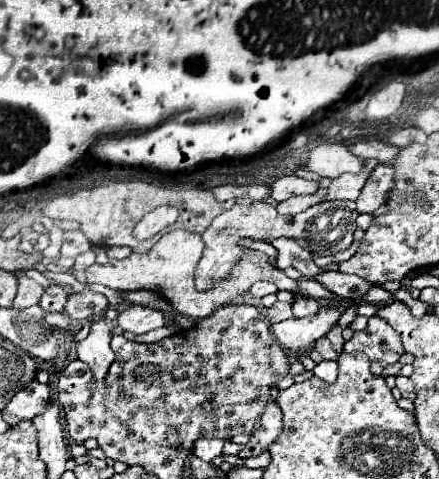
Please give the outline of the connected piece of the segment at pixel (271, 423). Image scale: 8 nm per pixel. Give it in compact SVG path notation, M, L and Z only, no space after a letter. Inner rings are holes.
M270 399L268 407L264 409L264 415L260 417L260 423L256 425L256 431L252 431L250 441L246 445L242 445L238 455L242 459L246 459L246 457L266 451L268 445L276 439L276 435L280 435L280 431L282 431L282 411L280 411L276 399Z

